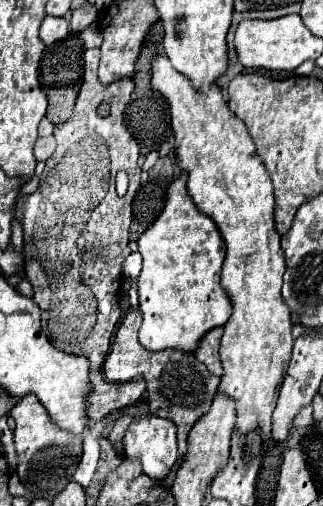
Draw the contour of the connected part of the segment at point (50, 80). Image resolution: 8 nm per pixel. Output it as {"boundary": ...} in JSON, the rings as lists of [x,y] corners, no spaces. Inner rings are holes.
{"boundary":[[[71,33],[67,39],[55,43],[59,47],[47,47],[41,59],[41,87],[51,91],[51,87],[71,85],[79,91],[83,75],[83,41],[77,33]]]}

